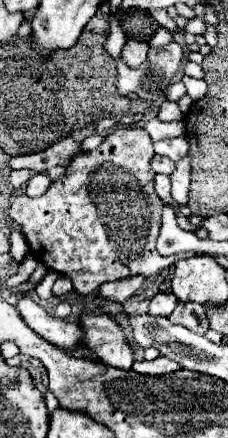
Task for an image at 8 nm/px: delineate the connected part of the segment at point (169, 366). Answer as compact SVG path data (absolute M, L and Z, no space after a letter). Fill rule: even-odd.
M158 357L154 361L136 361L132 365L132 369L136 369L138 373L144 373L144 375L166 375L166 373L172 373L176 369L180 369L180 365L176 365L174 361L166 359L166 357Z

